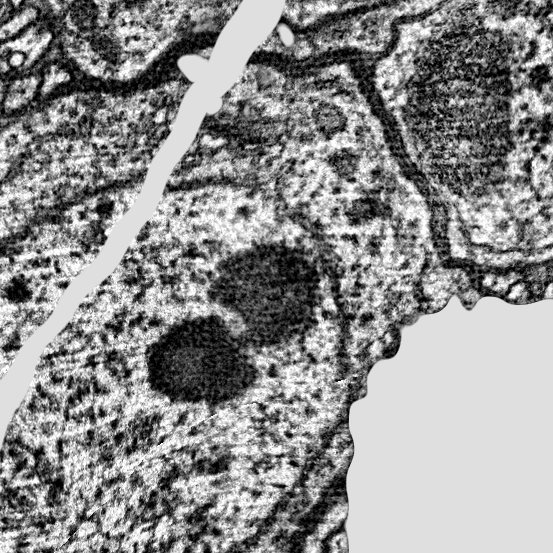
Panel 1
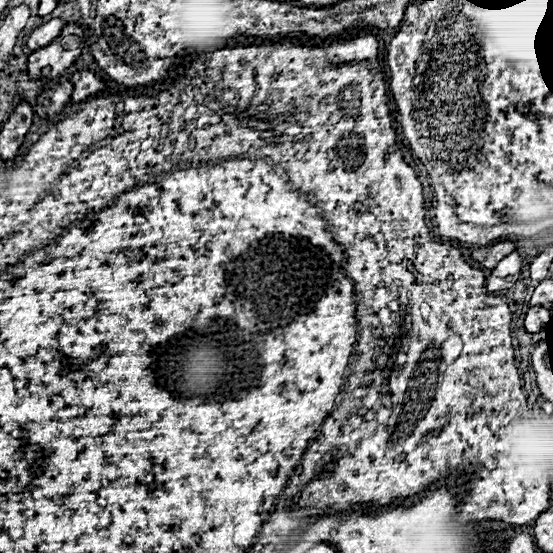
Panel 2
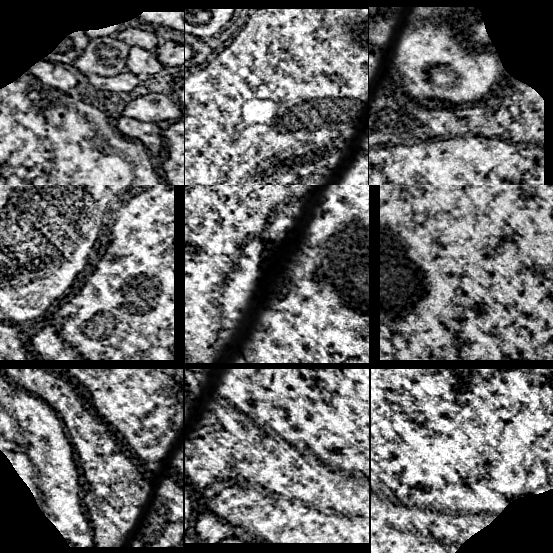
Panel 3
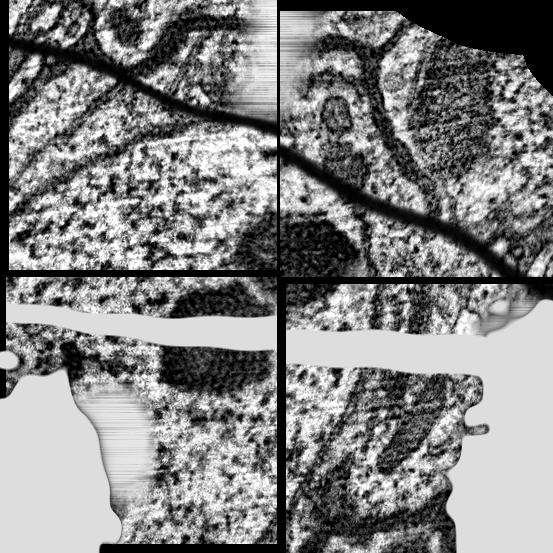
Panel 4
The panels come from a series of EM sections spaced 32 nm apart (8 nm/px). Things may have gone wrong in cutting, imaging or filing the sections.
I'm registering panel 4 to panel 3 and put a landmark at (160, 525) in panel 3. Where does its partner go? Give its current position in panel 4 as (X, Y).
(117, 30)

